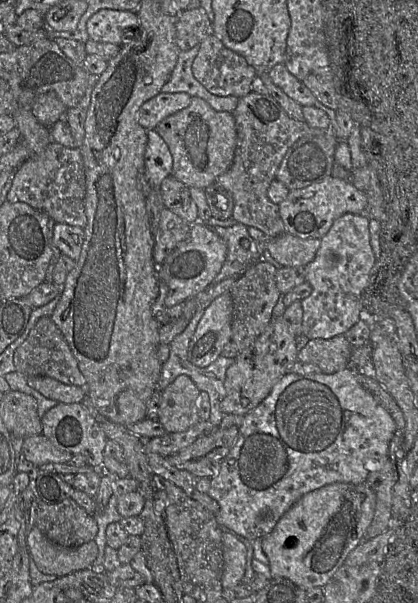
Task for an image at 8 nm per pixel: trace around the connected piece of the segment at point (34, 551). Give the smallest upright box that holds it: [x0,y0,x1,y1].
[27,526,98,577]

